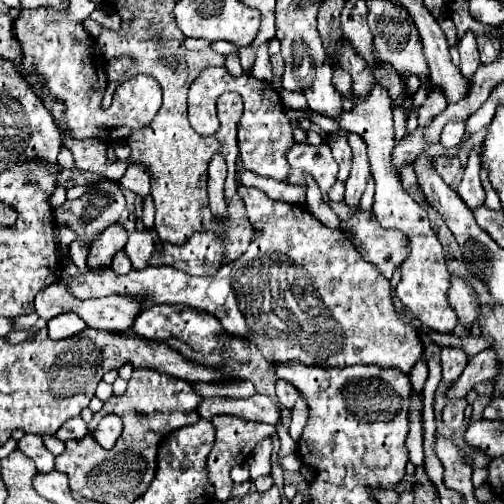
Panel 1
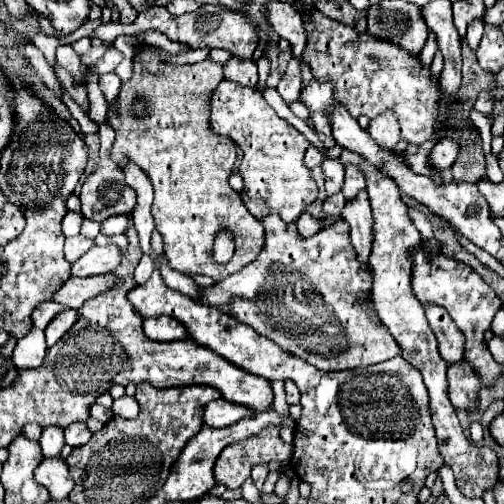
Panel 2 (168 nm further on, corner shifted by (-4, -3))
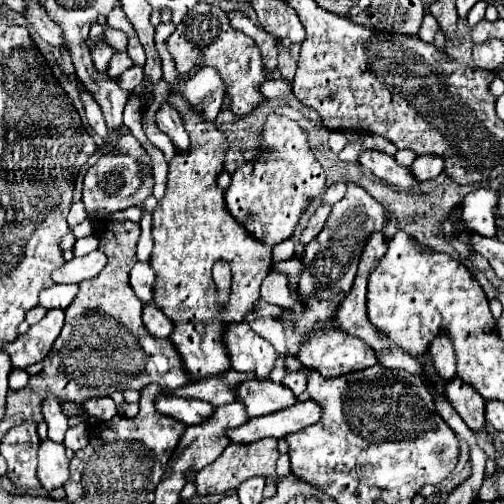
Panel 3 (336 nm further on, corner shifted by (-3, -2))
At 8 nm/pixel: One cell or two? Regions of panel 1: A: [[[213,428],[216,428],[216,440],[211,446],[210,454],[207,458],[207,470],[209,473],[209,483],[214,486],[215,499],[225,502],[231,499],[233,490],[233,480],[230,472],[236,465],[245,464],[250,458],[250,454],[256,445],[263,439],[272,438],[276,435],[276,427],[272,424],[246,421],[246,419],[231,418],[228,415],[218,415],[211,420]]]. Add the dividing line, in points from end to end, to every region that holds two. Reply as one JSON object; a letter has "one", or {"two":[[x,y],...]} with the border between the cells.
{"A":"one"}

